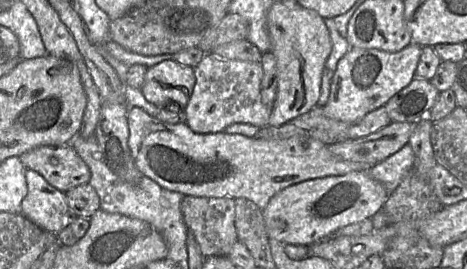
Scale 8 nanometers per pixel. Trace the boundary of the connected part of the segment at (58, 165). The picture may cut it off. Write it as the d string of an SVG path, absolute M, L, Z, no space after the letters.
M69 143L38 146L19 158L26 169L38 172L63 192L89 183L91 177L89 167Z

